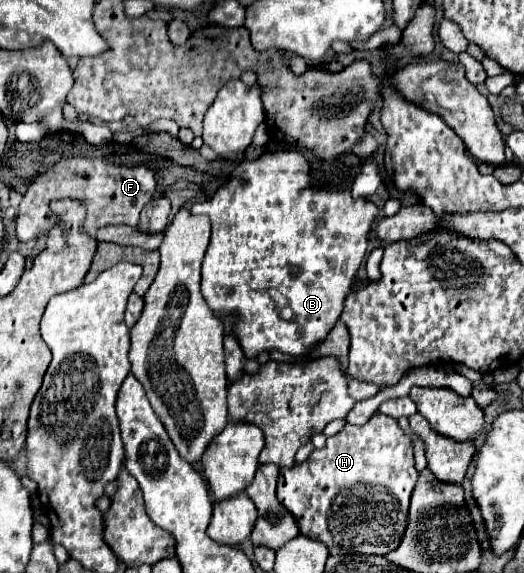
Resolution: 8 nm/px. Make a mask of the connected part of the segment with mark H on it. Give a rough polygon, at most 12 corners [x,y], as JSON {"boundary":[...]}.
{"boundary":[[377,411],[277,497],[331,555],[385,555],[405,531],[411,439]]}

